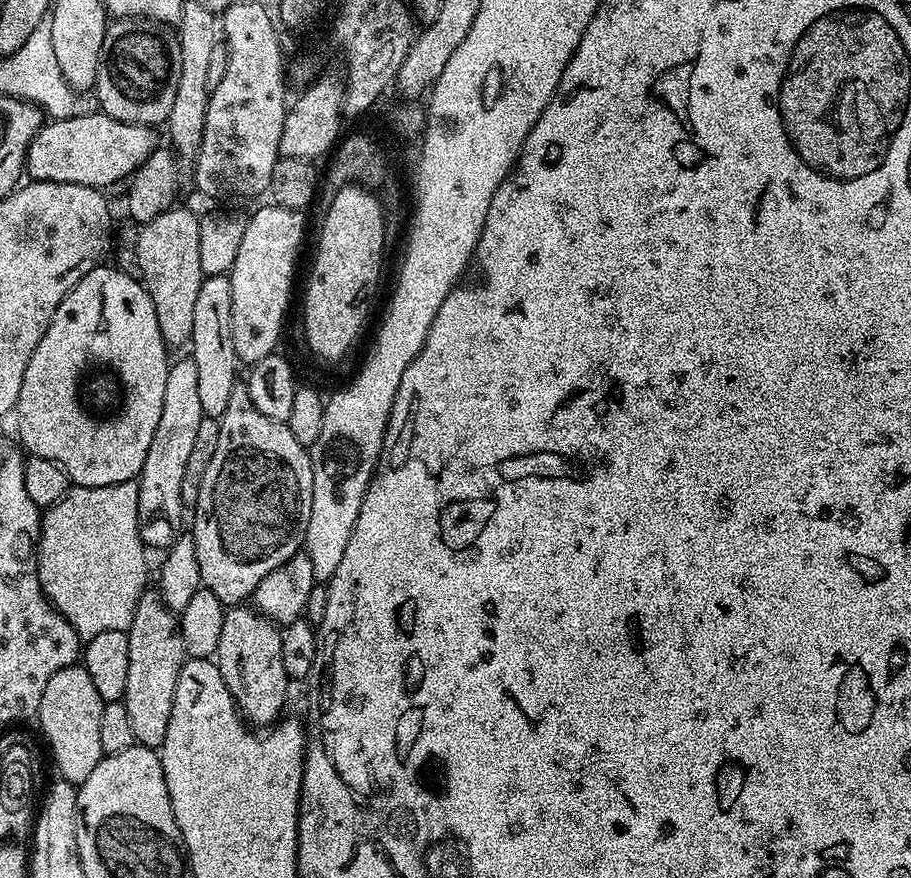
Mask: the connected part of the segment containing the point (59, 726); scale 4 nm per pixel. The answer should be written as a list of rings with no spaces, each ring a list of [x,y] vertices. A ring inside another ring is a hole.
[[[79,663],[72,664],[69,668],[58,670],[50,682],[46,682],[46,690],[42,693],[42,702],[38,713],[40,728],[44,731],[44,740],[48,743],[48,748],[52,751],[52,760],[56,763],[59,779],[68,780],[71,784],[80,785],[86,778],[90,778],[94,766],[103,760],[105,755],[102,750],[100,740],[100,720],[102,710],[106,701],[98,694],[98,689],[94,687],[94,681],[90,679],[88,671]]]

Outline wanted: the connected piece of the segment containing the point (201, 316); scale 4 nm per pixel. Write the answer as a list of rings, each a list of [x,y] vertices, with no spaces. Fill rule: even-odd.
[[[205,276],[194,305],[194,330],[190,341],[190,358],[198,370],[198,399],[205,417],[219,418],[226,410],[238,383],[236,351],[232,329],[232,299],[228,276]]]

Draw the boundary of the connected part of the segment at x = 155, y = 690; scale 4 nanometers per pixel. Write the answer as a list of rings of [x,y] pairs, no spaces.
[[[145,590],[140,595],[127,633],[130,642],[130,671],[126,677],[122,702],[126,706],[126,714],[130,714],[130,726],[134,729],[136,743],[159,750],[166,738],[166,726],[170,726],[174,690],[178,686],[178,674],[186,659],[180,617],[164,605],[159,591]]]

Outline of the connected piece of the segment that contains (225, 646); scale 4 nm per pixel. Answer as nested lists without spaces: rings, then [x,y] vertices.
[[[232,606],[225,611],[222,635],[218,637],[214,662],[220,667],[222,678],[226,678],[226,686],[236,700],[241,717],[257,729],[275,725],[288,700],[290,681],[286,666],[282,666],[280,633],[281,629],[260,615],[255,607]]]

